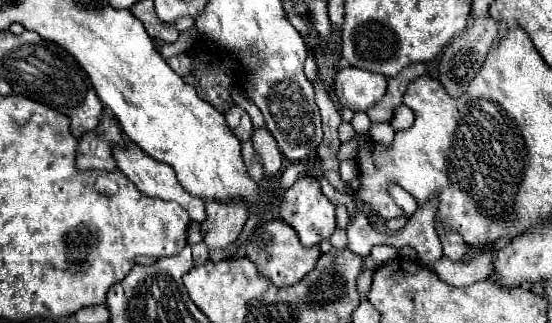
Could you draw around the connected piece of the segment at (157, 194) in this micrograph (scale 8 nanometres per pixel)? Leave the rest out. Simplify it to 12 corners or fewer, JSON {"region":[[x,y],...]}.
{"region":[[133,143],[115,147],[119,169],[141,193],[177,201],[197,223],[205,201],[187,193],[167,163]]}

